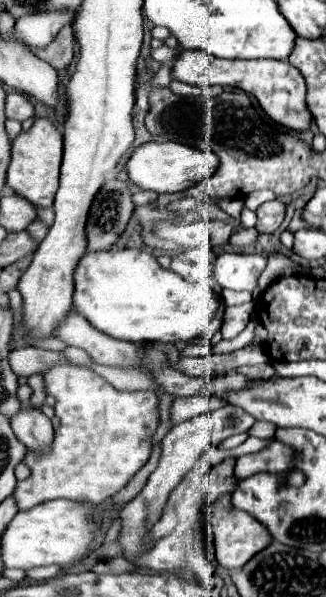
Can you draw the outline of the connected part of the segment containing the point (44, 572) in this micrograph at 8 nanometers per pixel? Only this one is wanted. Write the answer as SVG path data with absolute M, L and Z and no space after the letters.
M50 565L50 567L36 567L36 569L30 569L26 571L26 579L30 581L46 581L46 579L52 579L60 573L62 569L58 565Z

